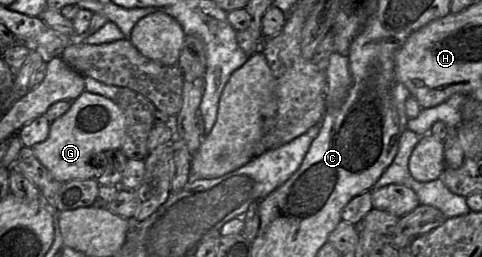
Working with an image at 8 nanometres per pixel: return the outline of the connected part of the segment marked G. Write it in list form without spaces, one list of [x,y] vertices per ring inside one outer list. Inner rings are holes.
[[[84,90],[71,102],[69,110],[51,122],[47,139],[32,147],[34,156],[64,183],[70,180],[96,179],[104,173],[104,152],[119,150],[124,142],[126,118],[122,109],[101,95]],[[102,159],[102,167],[100,160]]]

